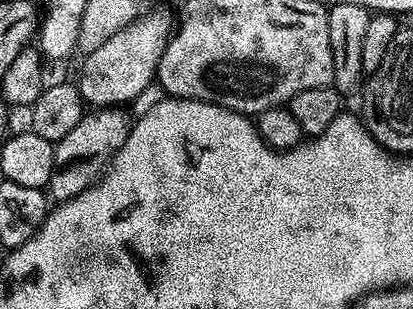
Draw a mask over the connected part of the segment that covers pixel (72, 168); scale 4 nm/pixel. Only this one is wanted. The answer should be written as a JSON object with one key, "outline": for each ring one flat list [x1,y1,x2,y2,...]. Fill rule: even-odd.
{"outline":[[121,106,86,111,85,117,62,140,54,143,55,162,47,189,48,195,54,201,74,200,102,175,103,169,129,137,131,116,125,111,126,109]]}

